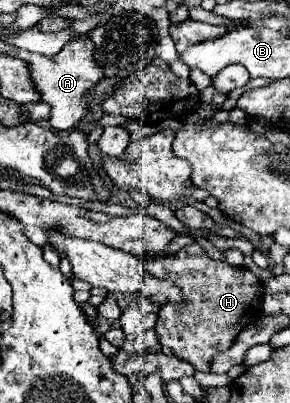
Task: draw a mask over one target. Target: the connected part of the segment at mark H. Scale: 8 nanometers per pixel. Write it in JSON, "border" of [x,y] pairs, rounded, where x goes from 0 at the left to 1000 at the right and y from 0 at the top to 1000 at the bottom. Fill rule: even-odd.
{"border":[[[676,603],[586,633],[541,633],[517,623],[486,643],[500,672],[600,702],[634,732],[634,772],[600,767],[593,752],[559,757],[545,772],[538,831],[552,856],[579,856],[607,886],[648,896],[676,921],[717,921],[731,881],[779,871],[821,826],[897,787],[910,732],[903,702],[848,663],[800,663],[745,648]]]}

